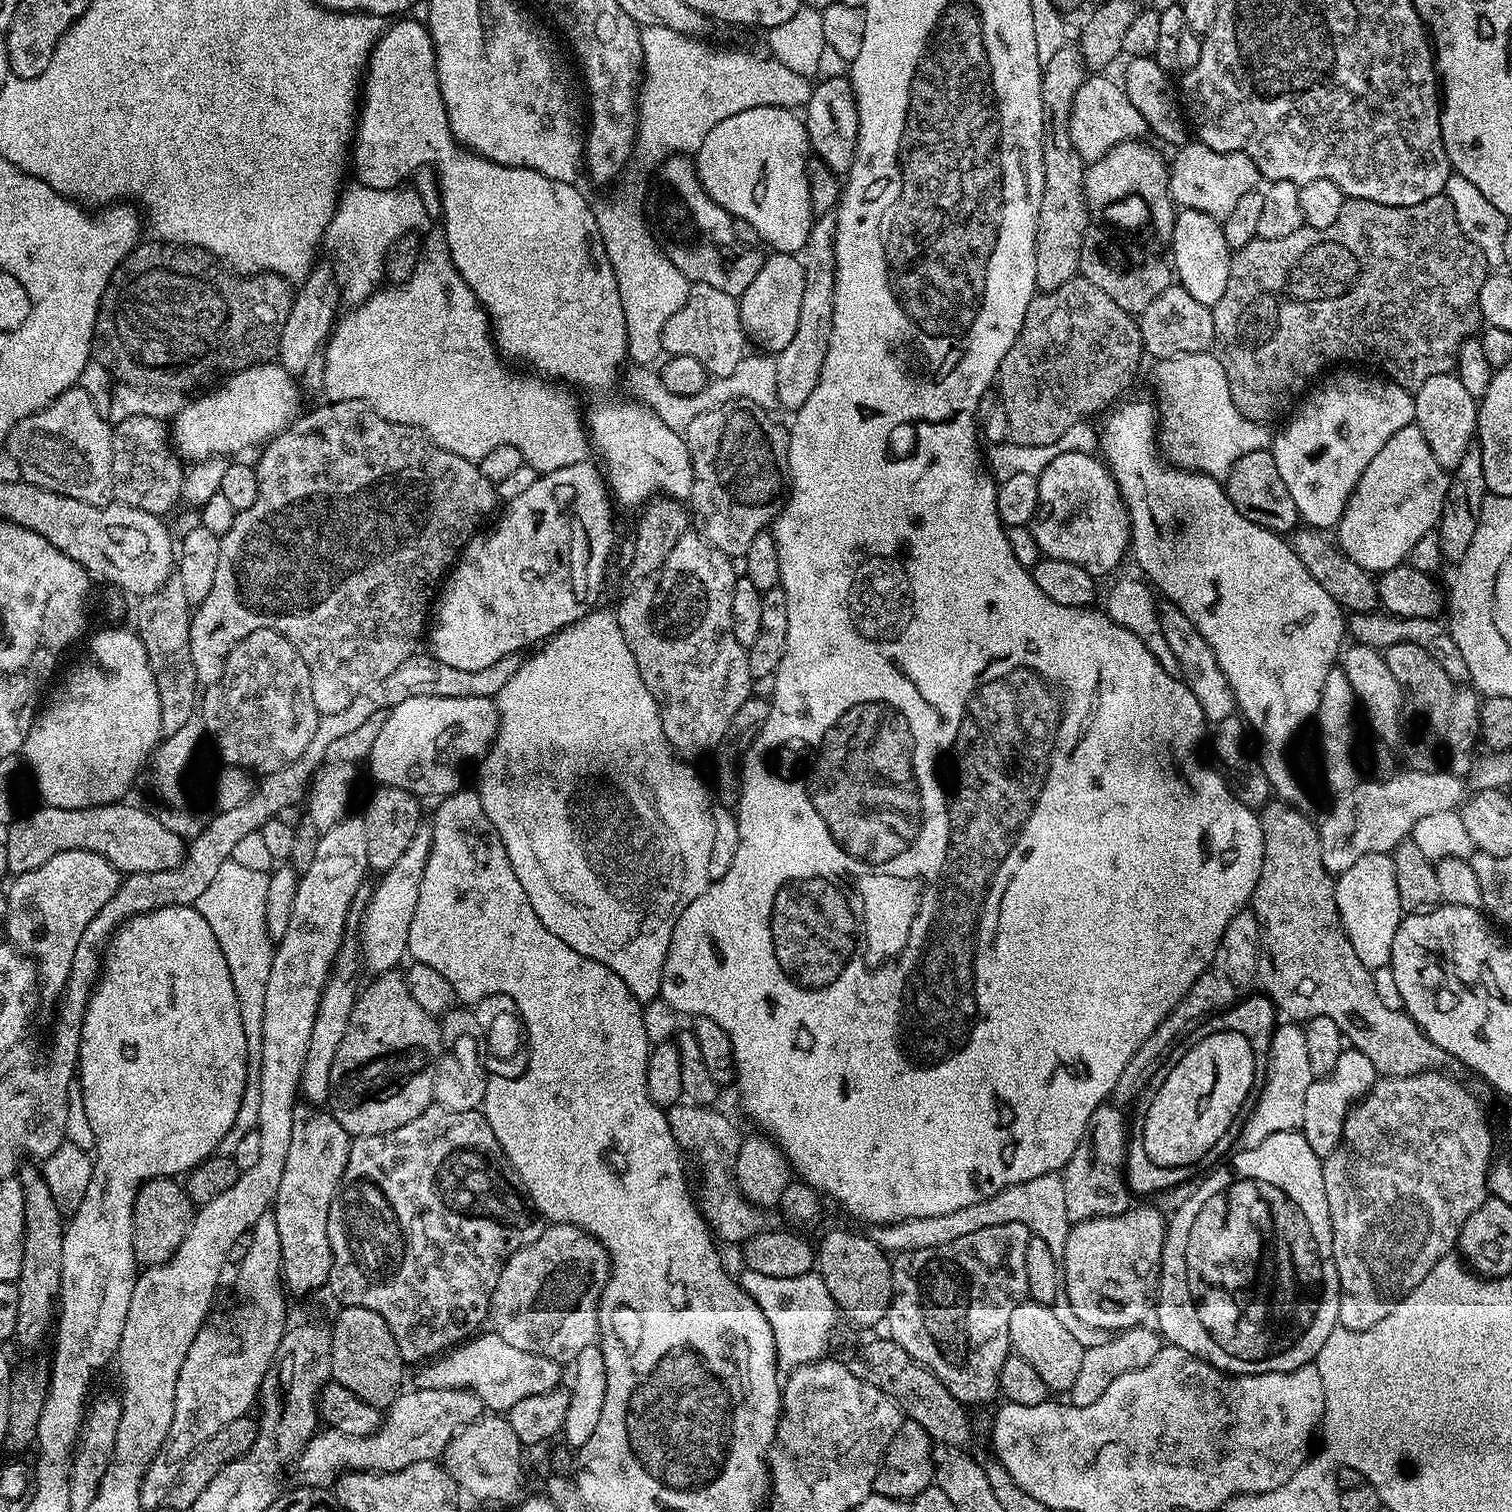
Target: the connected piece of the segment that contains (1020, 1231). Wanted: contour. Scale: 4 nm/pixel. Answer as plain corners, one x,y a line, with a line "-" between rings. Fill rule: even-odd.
1002,1222
1002,1226
986,1226
986,1230
974,1230
974,1234
965,1234
962,1238
954,1238
954,1242
946,1242
946,1246
930,1246
922,1250
899,1253
892,1260
892,1301
888,1307
886,1325
888,1324
887,1335
910,1358
914,1358
921,1366
928,1368
937,1378
958,1398
965,1406
972,1404
984,1404
987,1400
997,1399
1000,1390
1000,1375
1002,1374
1002,1362
1010,1354
1010,1314
1014,1314
1014,1306
1018,1306
1028,1296
1026,1286
1026,1246
1030,1233
1022,1222

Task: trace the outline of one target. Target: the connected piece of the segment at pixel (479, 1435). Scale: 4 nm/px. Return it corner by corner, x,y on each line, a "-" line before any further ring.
500,1414
491,1418
492,1428
469,1426
458,1432
446,1446
442,1463
463,1495
465,1492
476,1500
508,1500
524,1480
524,1468
520,1465
522,1445
507,1418

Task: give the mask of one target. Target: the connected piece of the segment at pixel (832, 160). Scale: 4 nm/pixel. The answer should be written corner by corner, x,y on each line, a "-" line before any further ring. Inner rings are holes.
847,75
828,76
821,84
817,83
810,94
810,102
803,109
802,119
808,135
809,149
834,170
838,177
847,177
854,166
858,146
858,106
852,89
852,81

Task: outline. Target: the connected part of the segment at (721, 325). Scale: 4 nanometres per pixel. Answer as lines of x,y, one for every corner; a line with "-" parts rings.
692,284
688,289
688,301
678,314
662,326
662,346
668,356
693,356
702,362
709,377
734,374
734,366
746,355
746,337
740,321
740,305
737,297
722,294
714,286

